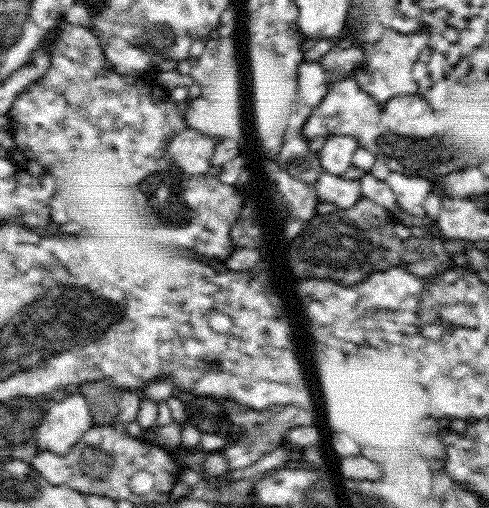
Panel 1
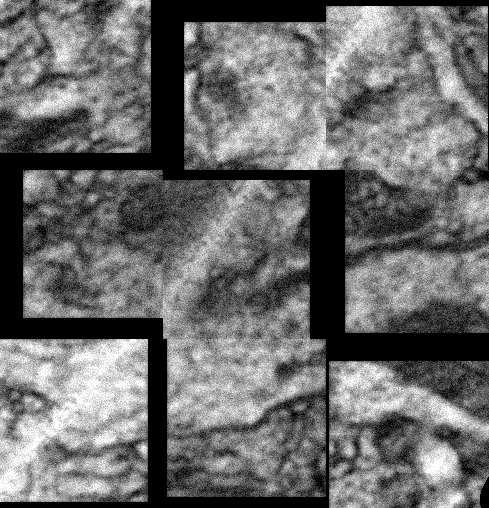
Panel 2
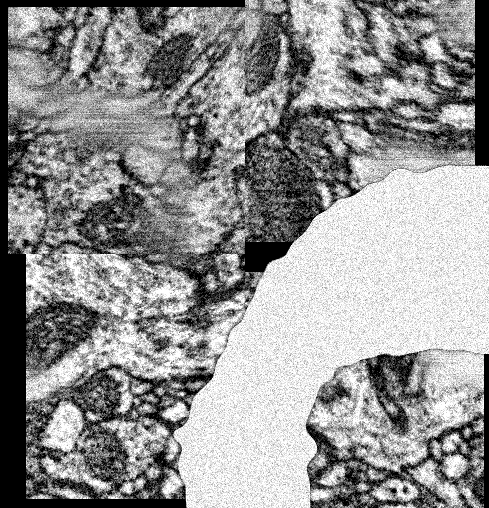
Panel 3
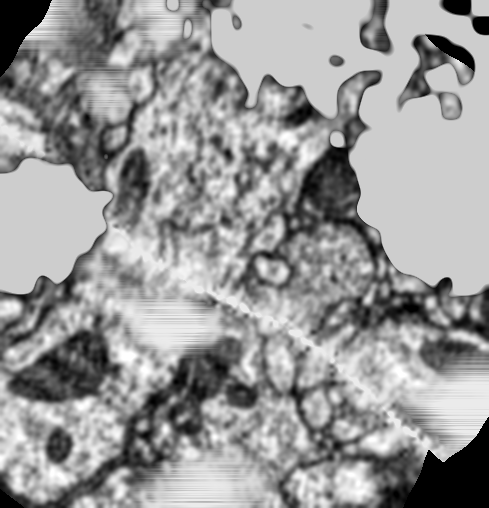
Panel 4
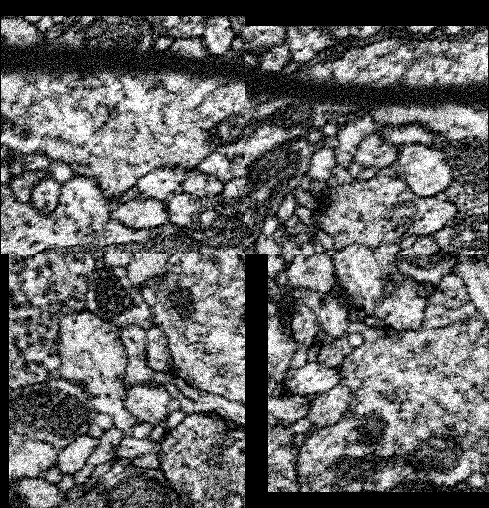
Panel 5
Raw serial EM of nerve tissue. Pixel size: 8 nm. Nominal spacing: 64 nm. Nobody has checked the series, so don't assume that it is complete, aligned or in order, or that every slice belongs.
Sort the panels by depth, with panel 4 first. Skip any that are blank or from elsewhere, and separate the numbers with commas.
4, 5, 1, 2, 3

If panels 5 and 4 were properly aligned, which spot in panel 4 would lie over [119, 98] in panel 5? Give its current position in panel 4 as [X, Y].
[230, 89]

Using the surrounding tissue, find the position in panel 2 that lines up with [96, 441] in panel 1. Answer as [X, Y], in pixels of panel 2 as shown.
[401, 472]

